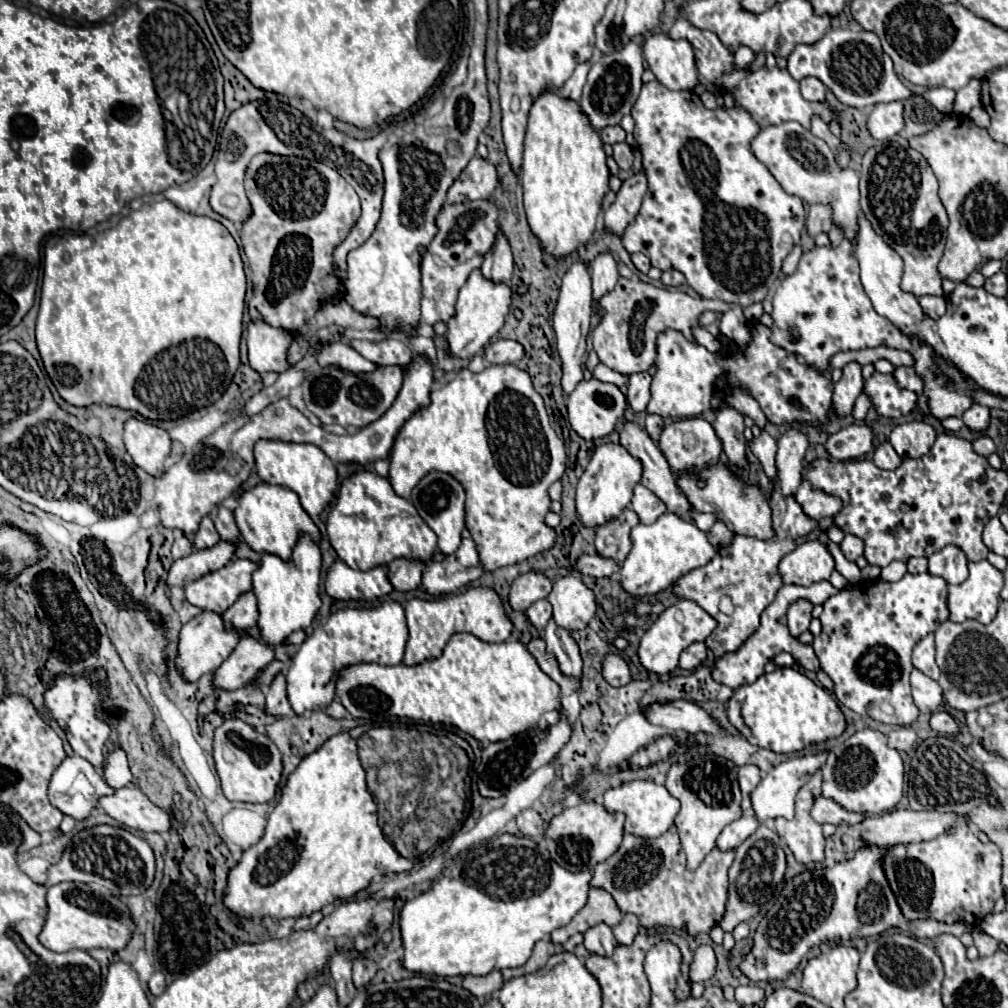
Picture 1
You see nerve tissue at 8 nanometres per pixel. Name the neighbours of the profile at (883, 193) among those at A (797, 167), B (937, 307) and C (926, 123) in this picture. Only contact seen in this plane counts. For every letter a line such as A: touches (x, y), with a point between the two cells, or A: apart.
A: touches (858, 188)
B: touches (931, 295)
C: touches (901, 139)

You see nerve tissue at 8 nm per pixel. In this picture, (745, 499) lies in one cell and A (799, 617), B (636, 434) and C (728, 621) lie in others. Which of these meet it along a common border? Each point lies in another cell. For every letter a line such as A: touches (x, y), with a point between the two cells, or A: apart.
A: apart
B: touches (684, 494)
C: touches (771, 525)

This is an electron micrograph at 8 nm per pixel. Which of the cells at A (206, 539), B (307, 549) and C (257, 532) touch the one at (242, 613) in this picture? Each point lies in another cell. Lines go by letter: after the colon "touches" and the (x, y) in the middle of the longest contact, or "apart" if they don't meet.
A: apart
B: touches (256, 606)
C: apart

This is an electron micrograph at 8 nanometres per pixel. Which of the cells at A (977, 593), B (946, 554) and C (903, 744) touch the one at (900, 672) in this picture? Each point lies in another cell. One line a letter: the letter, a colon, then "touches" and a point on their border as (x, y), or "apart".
A: touches (946, 603)
B: touches (940, 576)
C: touches (901, 726)

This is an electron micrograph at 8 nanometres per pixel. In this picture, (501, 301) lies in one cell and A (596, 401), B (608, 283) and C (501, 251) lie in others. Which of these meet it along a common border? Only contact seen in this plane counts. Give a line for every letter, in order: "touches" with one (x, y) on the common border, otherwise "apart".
A: apart
B: apart
C: touches (492, 279)

